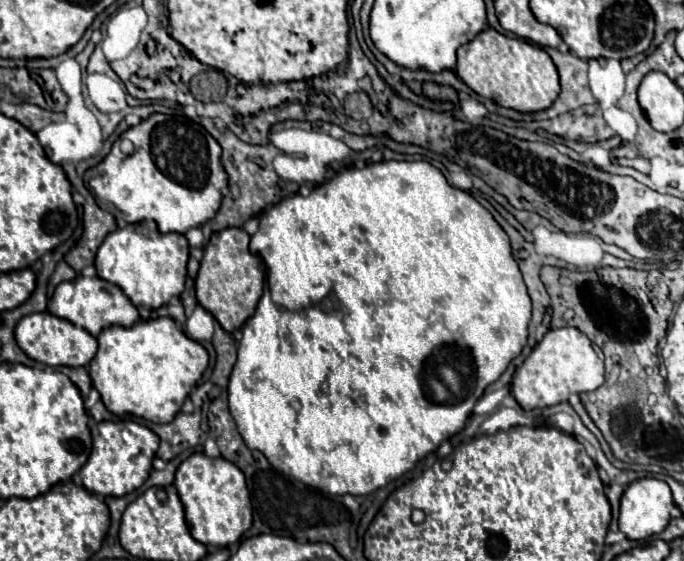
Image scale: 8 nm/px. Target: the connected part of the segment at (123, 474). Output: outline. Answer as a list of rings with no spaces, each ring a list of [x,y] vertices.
[[[121,420],[121,422],[99,422],[91,428],[93,436],[93,450],[85,466],[79,470],[83,486],[101,496],[125,496],[137,490],[151,472],[151,462],[159,448],[159,438],[143,424],[135,420]]]

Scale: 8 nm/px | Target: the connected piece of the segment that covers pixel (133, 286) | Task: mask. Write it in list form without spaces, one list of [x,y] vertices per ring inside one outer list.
[[[127,224],[107,236],[103,240],[95,268],[97,274],[123,288],[123,292],[131,298],[135,306],[159,308],[167,304],[173,296],[179,296],[185,286],[187,276],[187,260],[189,260],[189,242],[183,234],[159,232],[157,224]]]

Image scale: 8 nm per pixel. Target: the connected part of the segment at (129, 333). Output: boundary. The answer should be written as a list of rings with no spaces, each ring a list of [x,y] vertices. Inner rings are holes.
[[[173,318],[139,320],[129,328],[109,326],[97,340],[99,350],[89,364],[89,376],[103,404],[117,416],[133,414],[151,422],[173,420],[209,364],[207,350],[179,330]]]

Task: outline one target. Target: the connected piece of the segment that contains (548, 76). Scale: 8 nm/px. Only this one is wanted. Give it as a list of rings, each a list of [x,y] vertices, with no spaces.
[[[487,26],[457,52],[457,76],[479,96],[519,112],[547,110],[559,96],[559,74],[547,52],[527,40],[509,38]]]

